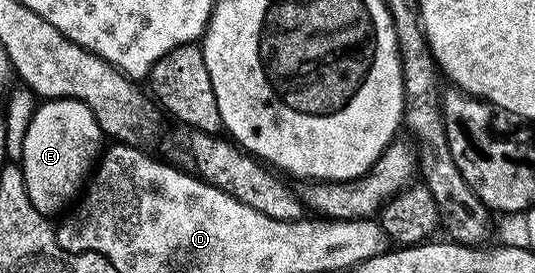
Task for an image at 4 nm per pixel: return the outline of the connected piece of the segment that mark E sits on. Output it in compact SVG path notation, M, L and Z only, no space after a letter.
M43 100L35 108L24 135L20 164L36 211L47 215L61 214L79 196L103 152L102 141L102 129L82 101Z

